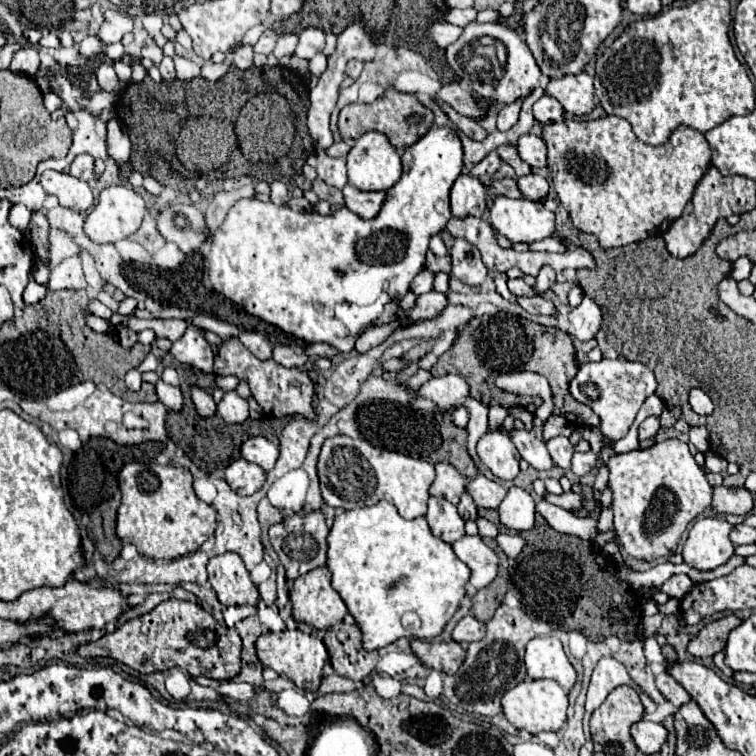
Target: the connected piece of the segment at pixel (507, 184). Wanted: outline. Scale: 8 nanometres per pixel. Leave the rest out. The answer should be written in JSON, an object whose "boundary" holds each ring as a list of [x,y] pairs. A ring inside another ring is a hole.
{"boundary":[[[504,178],[504,180],[492,182],[488,190],[494,192],[496,196],[508,196],[508,198],[520,198],[522,196],[516,180],[512,180],[512,178]]]}

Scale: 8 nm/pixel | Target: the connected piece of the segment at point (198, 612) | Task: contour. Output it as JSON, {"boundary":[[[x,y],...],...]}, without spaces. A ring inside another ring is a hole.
{"boundary":[[[172,598],[156,606],[150,614],[128,620],[116,632],[104,634],[100,640],[80,646],[78,654],[84,658],[114,658],[140,674],[162,672],[178,666],[192,678],[204,674],[214,680],[232,680],[240,674],[240,650],[242,638],[236,630],[230,630],[228,626],[216,622],[214,616],[200,604]]]}

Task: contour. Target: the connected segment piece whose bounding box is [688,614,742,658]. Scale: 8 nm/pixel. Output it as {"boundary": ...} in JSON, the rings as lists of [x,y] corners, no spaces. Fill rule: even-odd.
{"boundary":[[[728,614],[720,620],[708,622],[700,630],[700,634],[694,640],[690,640],[688,652],[696,658],[706,658],[706,656],[714,656],[716,652],[722,652],[726,648],[730,630],[734,630],[738,624],[742,624],[742,620],[734,614]]]}

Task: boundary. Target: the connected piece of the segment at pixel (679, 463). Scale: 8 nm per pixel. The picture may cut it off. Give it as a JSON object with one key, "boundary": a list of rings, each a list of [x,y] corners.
{"boundary":[[[668,438],[652,448],[616,454],[608,460],[610,482],[614,492],[614,530],[618,544],[642,560],[656,560],[676,552],[686,526],[698,518],[712,502],[712,486],[696,464],[686,442]]]}

